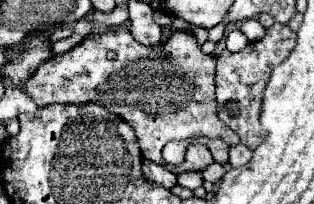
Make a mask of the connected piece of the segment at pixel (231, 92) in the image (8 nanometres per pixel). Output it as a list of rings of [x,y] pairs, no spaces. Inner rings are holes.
[[[275,23],[271,29],[267,29],[263,39],[249,43],[243,51],[239,53],[223,51],[223,55],[217,57],[217,75],[215,75],[217,115],[227,127],[231,127],[241,137],[241,143],[251,151],[255,151],[265,139],[265,131],[261,129],[259,123],[263,89],[271,77],[271,69],[279,65],[283,59],[287,59],[289,53],[293,51],[295,39],[297,35],[287,25]]]

